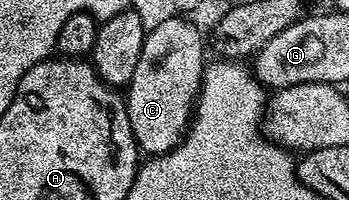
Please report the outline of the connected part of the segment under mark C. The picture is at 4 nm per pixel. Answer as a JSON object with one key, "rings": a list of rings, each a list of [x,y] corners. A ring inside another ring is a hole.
{"rings":[[[177,17],[145,33],[142,55],[126,87],[127,118],[137,147],[148,156],[165,154],[181,141],[191,122],[203,78],[206,57],[199,30],[185,17]]]}

